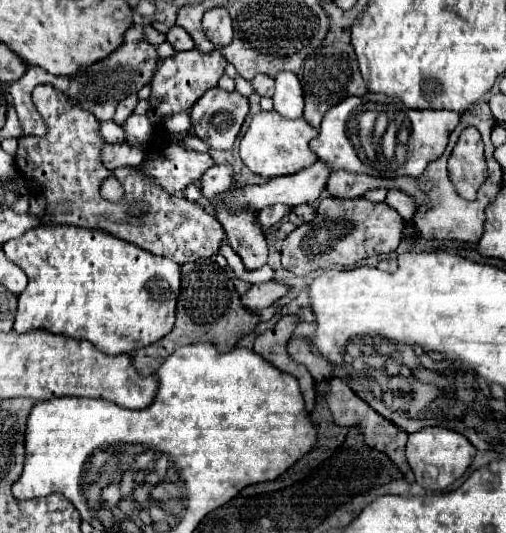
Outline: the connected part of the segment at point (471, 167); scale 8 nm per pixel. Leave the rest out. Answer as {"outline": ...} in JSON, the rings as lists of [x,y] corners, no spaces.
{"outline":[[[467,128],[449,158],[449,178],[457,193],[467,200],[476,198],[477,190],[487,178],[483,142],[475,128]]]}

